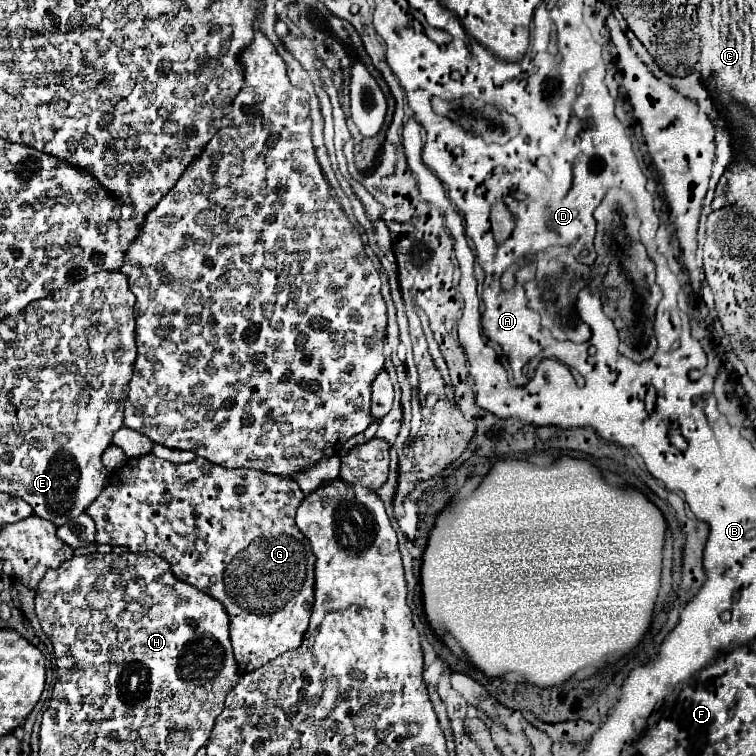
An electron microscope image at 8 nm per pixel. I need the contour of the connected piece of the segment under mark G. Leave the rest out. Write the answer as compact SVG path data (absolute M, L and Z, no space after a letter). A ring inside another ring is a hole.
M145 454L141 458L129 458L121 468L117 468L117 472L111 472L107 488L85 508L85 514L89 514L95 522L95 528L97 528L95 542L97 544L125 546L131 552L153 552L169 562L175 578L189 582L189 584L197 586L199 590L207 592L209 596L213 596L215 600L219 600L223 604L225 612L229 614L229 622L231 622L229 632L231 632L235 660L237 660L241 672L253 672L253 670L261 668L263 664L271 662L273 658L285 654L287 650L299 648L303 642L303 634L309 626L309 616L311 616L313 596L315 596L313 594L315 556L313 556L309 540L301 534L301 530L295 524L295 512L297 512L299 504L303 502L303 498L305 498L305 494L301 492L299 484L295 480L285 480L283 476L265 476L265 472L255 472L255 470L247 470L247 468L227 470L217 464L209 464L209 460L203 460L203 458L195 458L193 462L187 462L187 464L171 464L167 460L157 458L155 454Z

